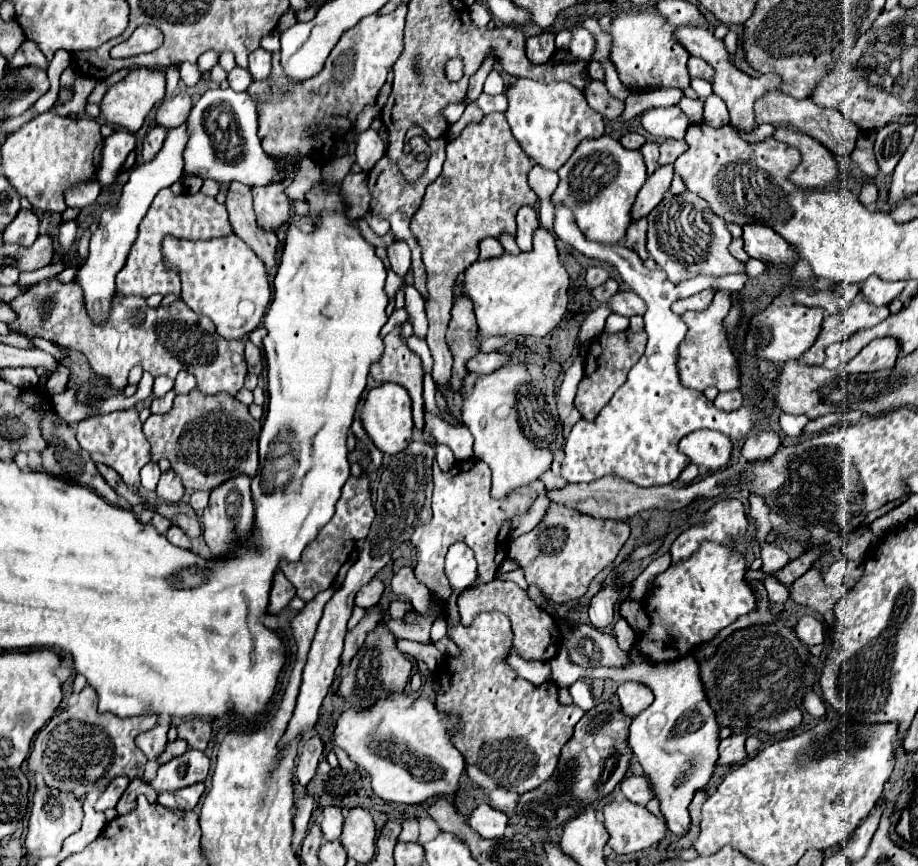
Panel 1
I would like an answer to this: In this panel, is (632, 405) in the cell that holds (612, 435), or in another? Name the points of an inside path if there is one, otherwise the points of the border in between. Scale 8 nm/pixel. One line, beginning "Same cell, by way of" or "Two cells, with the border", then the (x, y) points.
Same cell, by way of (616, 419)

